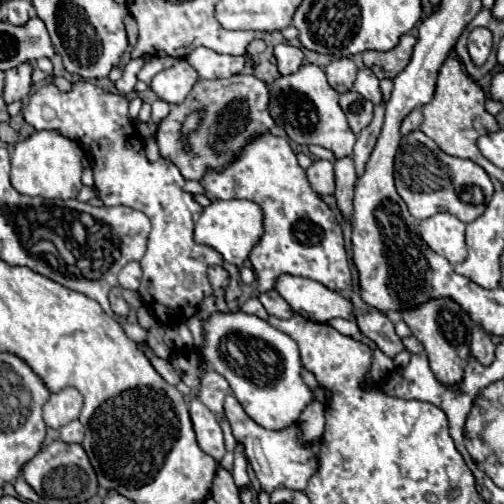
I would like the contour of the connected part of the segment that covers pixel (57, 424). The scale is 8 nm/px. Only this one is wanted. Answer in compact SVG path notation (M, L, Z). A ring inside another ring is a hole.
M64 388L58 394L52 394L44 404L44 422L48 428L62 428L64 424L78 418L82 410L82 396L76 388Z

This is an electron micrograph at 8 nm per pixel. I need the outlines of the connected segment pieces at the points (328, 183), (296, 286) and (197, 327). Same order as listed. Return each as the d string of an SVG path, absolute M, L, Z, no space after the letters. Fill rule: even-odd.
M316 160L308 170L306 170L308 182L312 190L320 196L334 194L334 168L332 162L328 160Z
M282 274L276 280L276 292L308 320L328 322L332 318L352 320L352 302L316 280Z
M193 316L186 321L186 324L193 335L194 346L202 346L204 335L201 320L197 316Z

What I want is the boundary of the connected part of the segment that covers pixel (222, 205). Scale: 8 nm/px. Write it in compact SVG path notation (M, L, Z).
M214 200L204 212L200 214L196 228L194 228L194 242L210 246L218 250L224 260L235 266L242 266L264 232L264 222L262 222L262 212L256 202L250 200Z

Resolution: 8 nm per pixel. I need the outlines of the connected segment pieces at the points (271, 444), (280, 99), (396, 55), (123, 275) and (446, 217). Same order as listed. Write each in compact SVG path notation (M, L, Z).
M228 394L224 402L226 418L232 426L232 434L246 446L248 462L252 464L256 478L264 492L272 492L276 488L290 488L290 490L304 490L310 476L318 470L318 456L312 444L298 442L298 424L286 426L284 430L266 430L256 424L238 404L238 400Z
M304 64L294 74L278 76L270 84L270 102L268 102L270 116L274 122L286 130L288 138L296 144L318 144L334 152L336 158L350 156L356 136L348 128L344 120L344 112L338 106L338 92L328 84L326 74L316 64Z
M410 34L400 36L398 44L392 50L378 52L378 50L366 50L362 54L364 66L368 66L378 78L396 78L402 70L404 64L412 58L412 48L416 44L416 38Z
M130 262L126 264L120 274L118 274L118 282L122 288L128 288L128 290L138 290L138 284L140 284L140 278L142 278L142 268L138 262Z
M438 212L420 222L422 240L440 256L444 256L450 264L458 264L466 258L464 244L464 222L448 212Z

